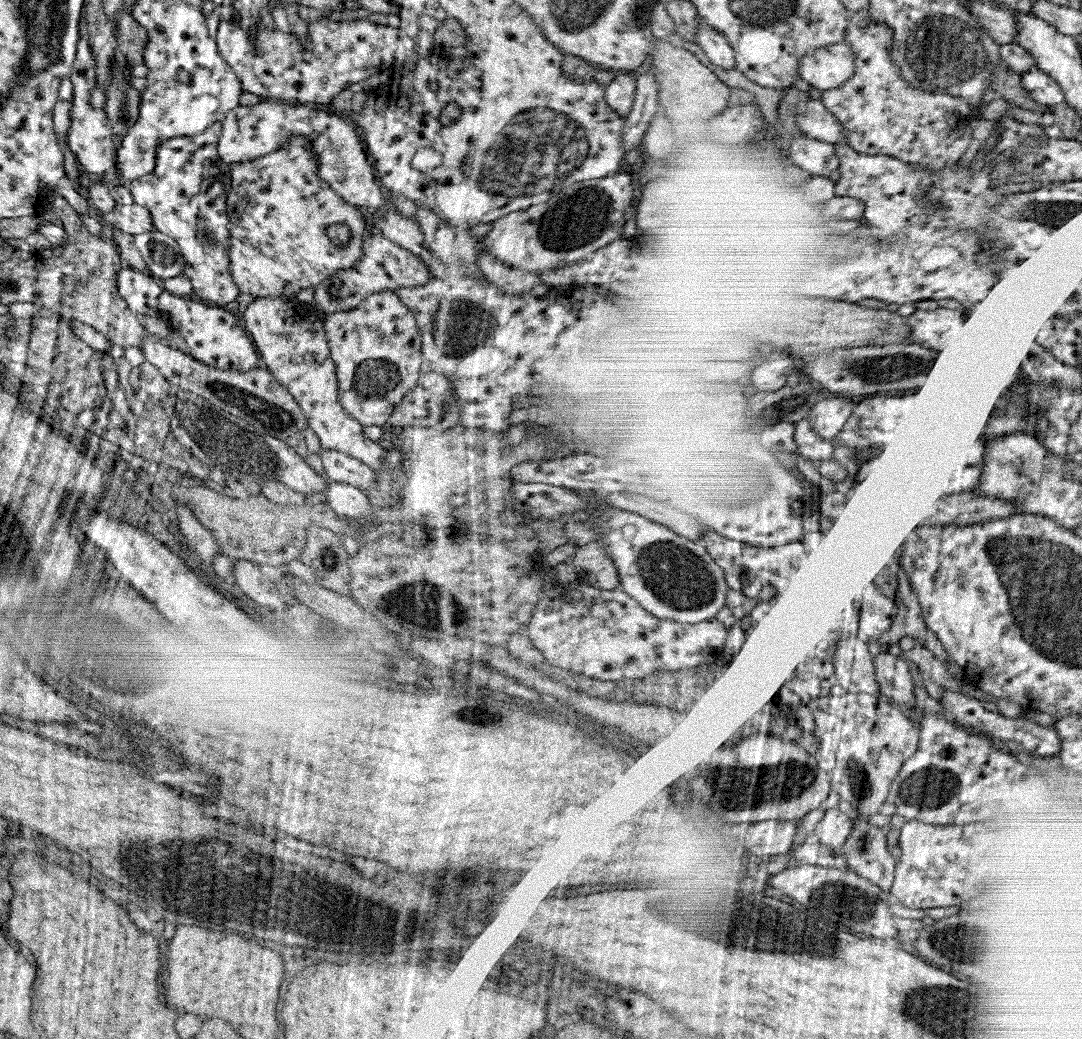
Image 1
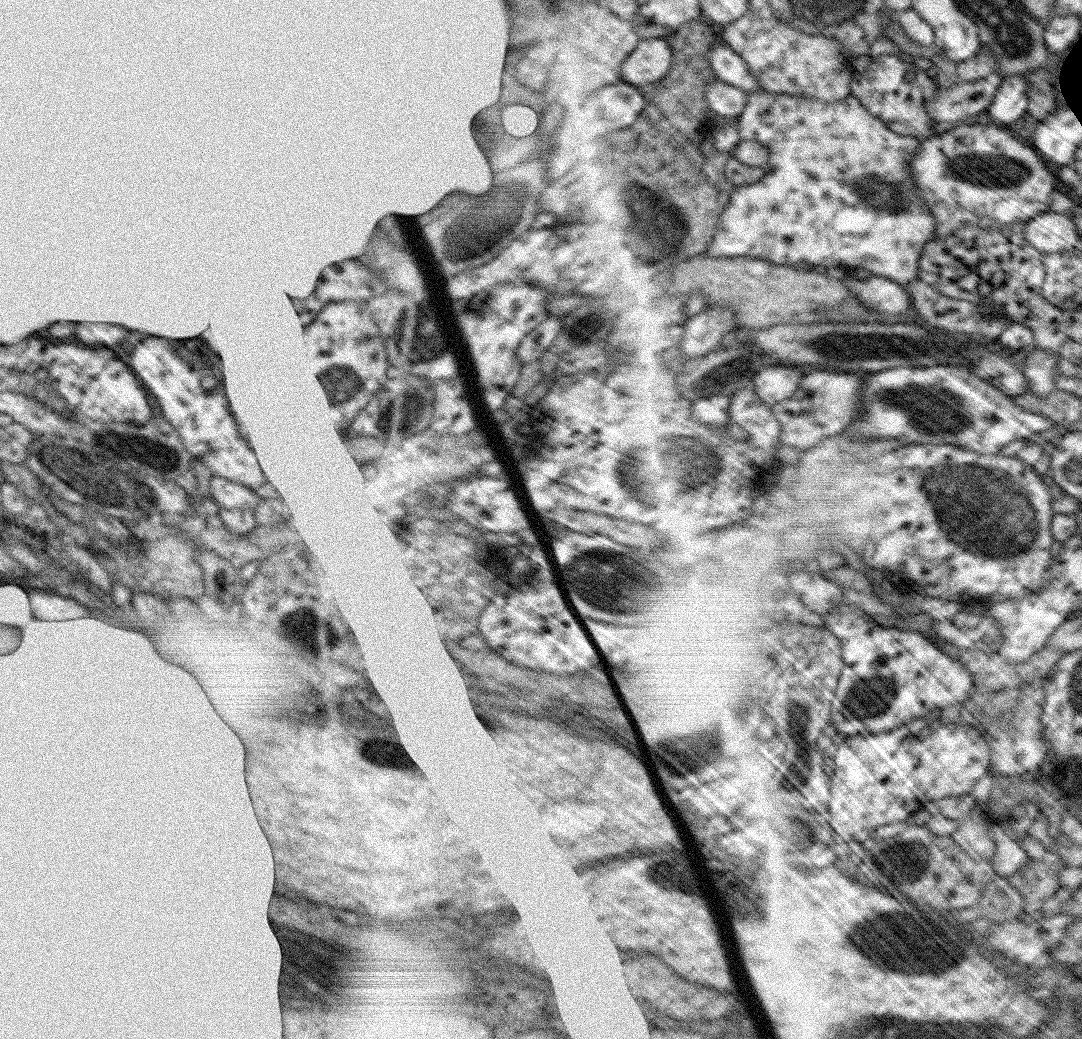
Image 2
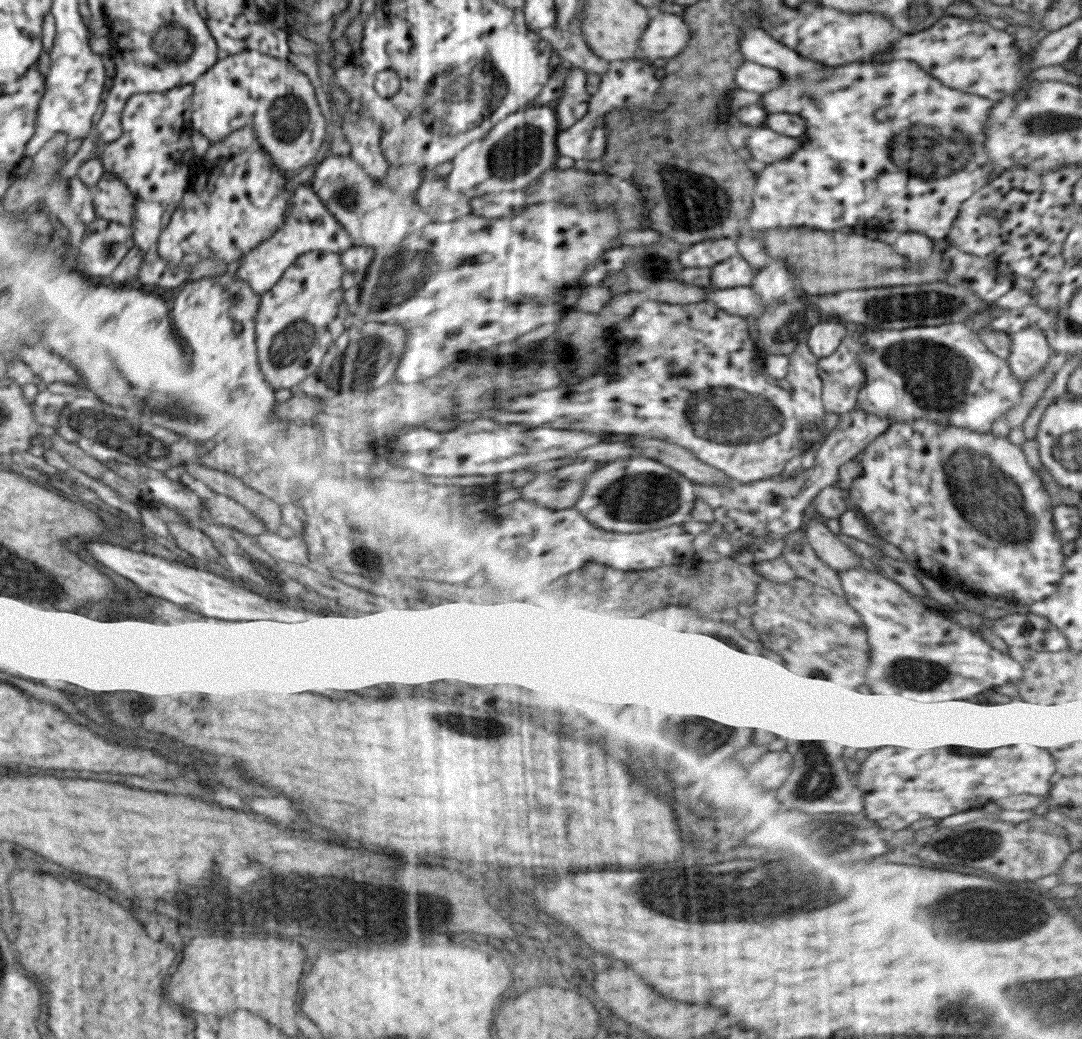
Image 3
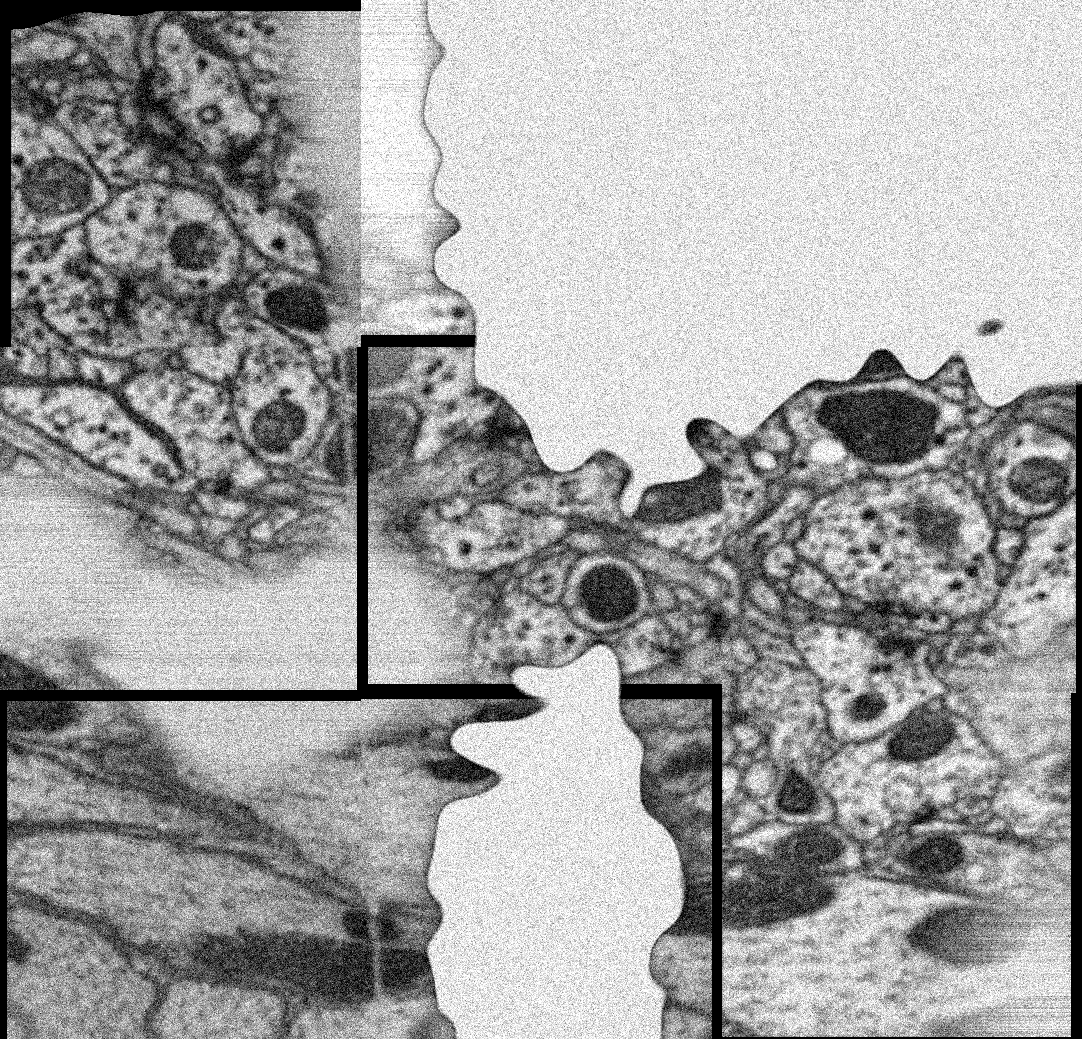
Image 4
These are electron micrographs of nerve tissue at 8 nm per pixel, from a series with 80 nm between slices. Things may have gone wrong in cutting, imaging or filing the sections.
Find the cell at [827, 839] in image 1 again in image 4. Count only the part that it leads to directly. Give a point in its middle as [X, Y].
[761, 778]

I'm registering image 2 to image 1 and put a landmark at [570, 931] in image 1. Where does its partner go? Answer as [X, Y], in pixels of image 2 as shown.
[512, 950]

